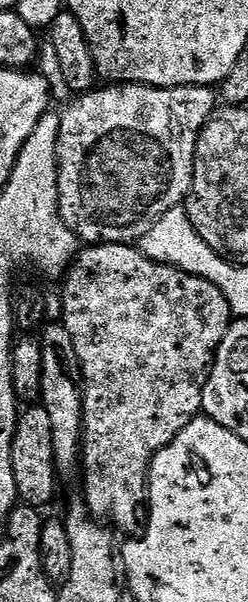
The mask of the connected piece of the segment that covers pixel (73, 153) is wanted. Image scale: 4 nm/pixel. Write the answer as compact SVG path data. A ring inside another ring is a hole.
M122 83L103 87L78 94L74 98L77 100L66 111L60 112L61 124L59 125L59 141L57 142L59 213L66 225L77 234L78 240L84 241L86 244L127 243L133 245L149 232L150 225L156 219L171 209L182 206L188 200L189 190L193 184L193 166L195 165L197 142L201 136L203 125L218 106L219 95L213 87L148 87L142 83Z

